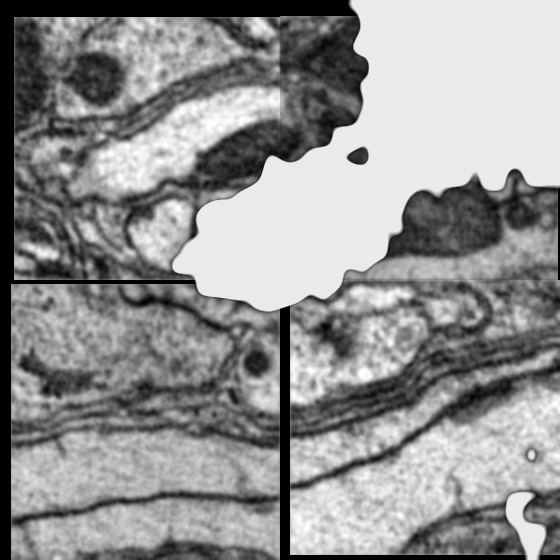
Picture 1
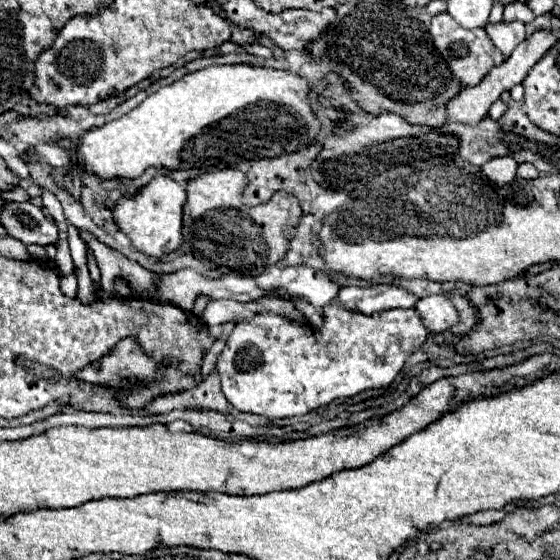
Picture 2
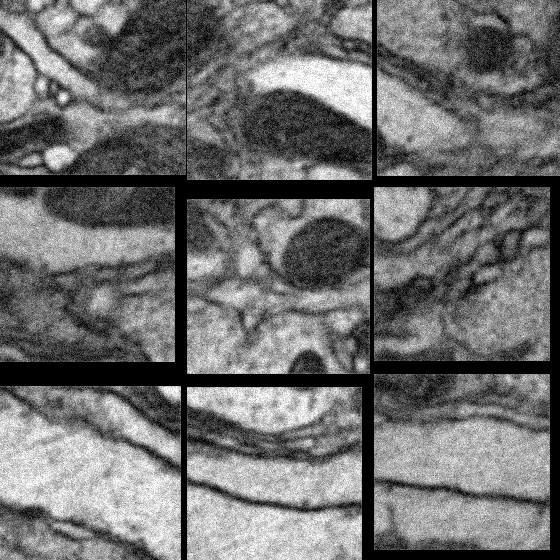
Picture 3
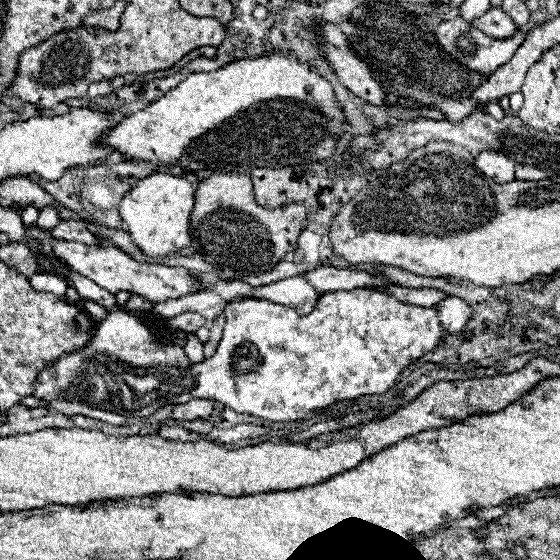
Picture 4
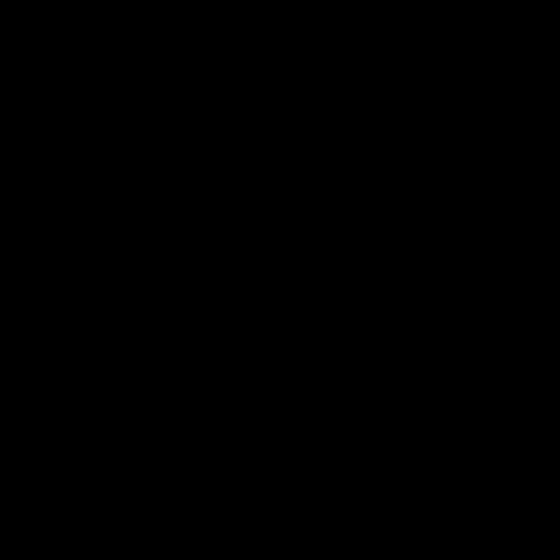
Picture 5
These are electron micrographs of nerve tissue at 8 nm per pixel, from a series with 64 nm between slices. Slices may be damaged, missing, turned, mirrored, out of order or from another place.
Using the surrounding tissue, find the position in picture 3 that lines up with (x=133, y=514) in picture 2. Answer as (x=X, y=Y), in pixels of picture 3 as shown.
(x=416, y=504)

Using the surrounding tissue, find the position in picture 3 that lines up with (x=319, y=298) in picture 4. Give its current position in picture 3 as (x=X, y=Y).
(x=236, y=309)

